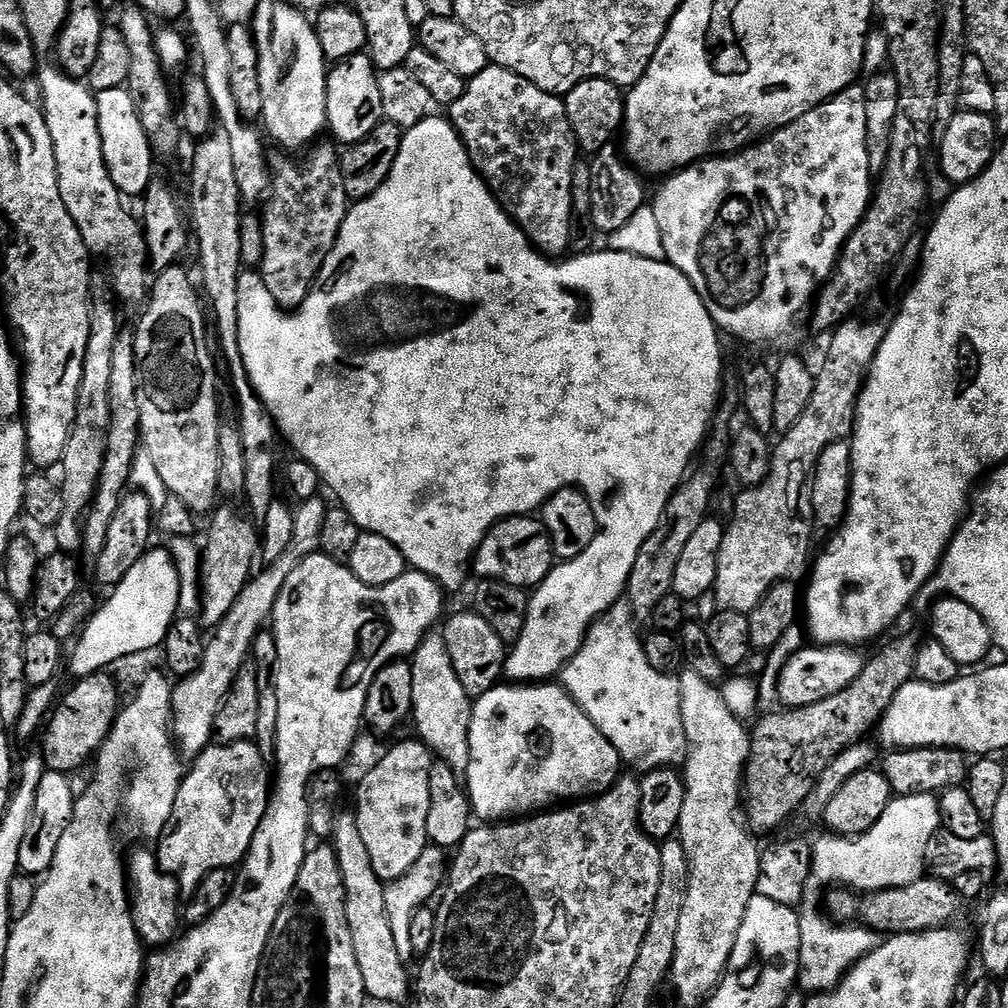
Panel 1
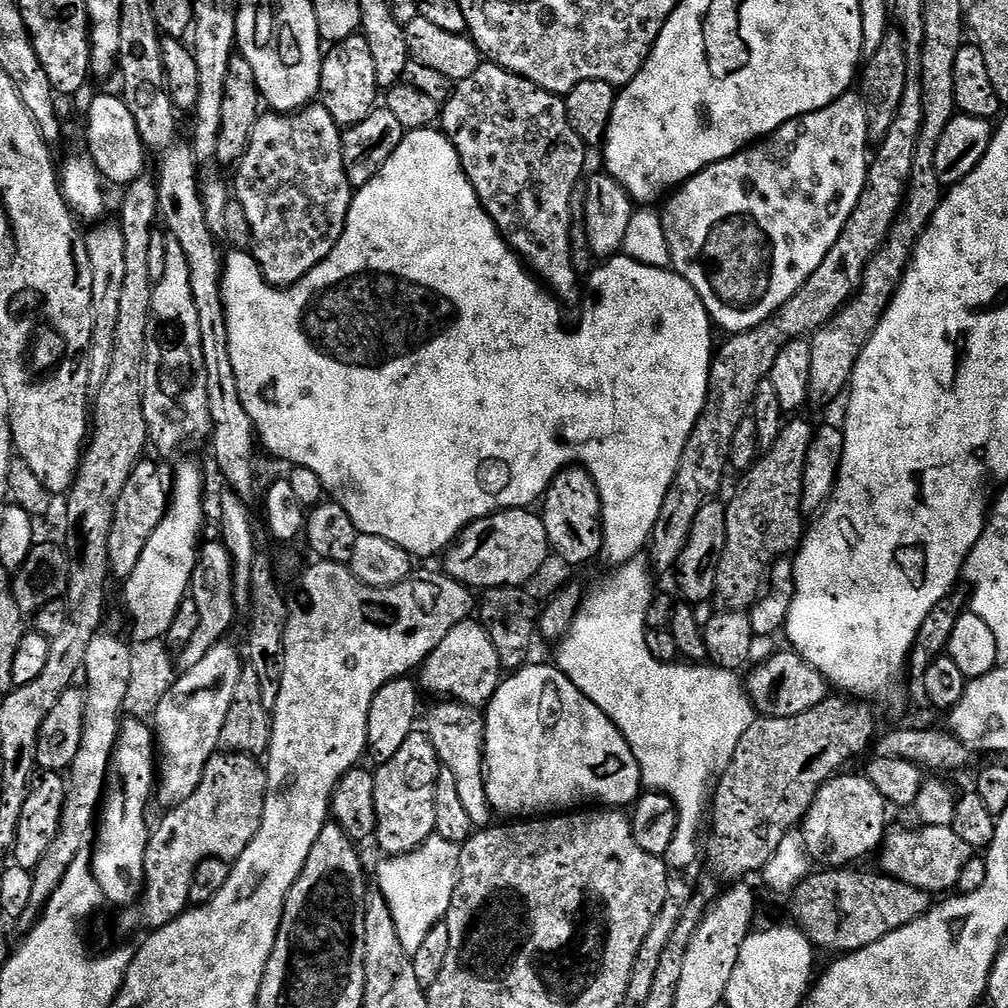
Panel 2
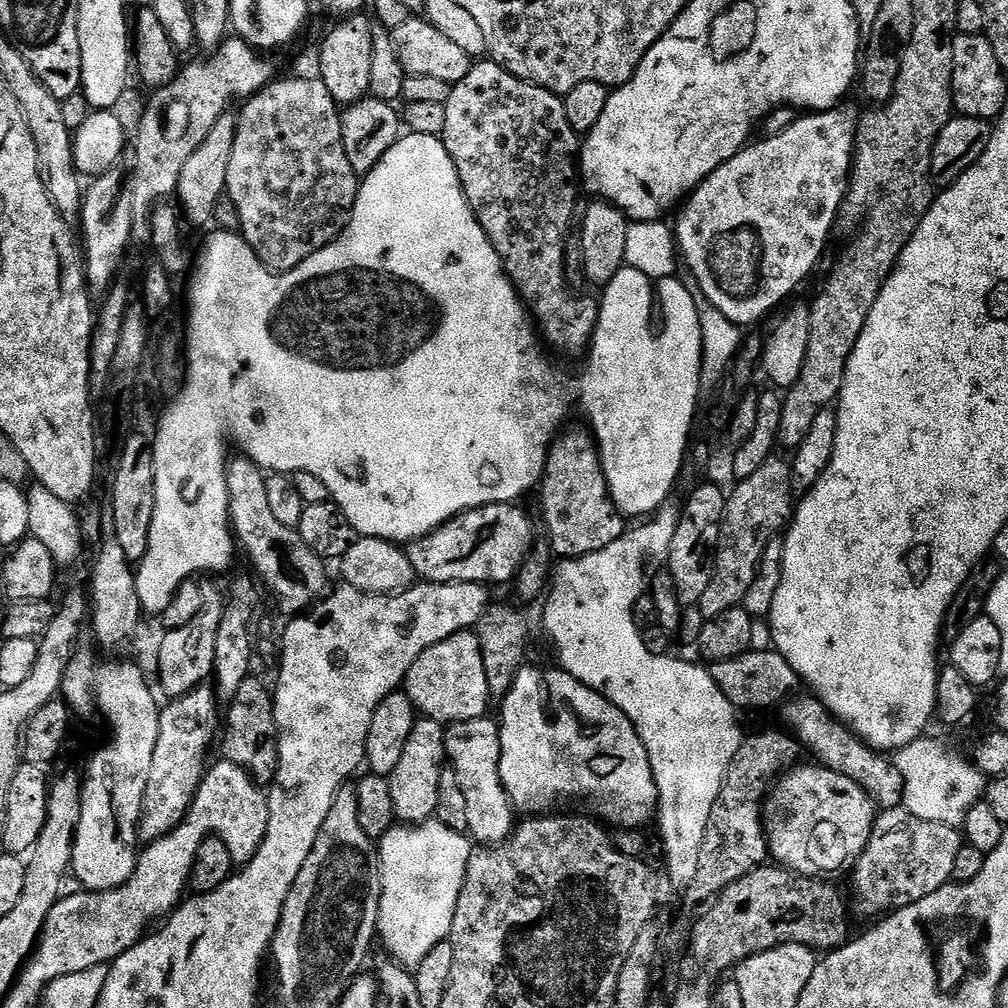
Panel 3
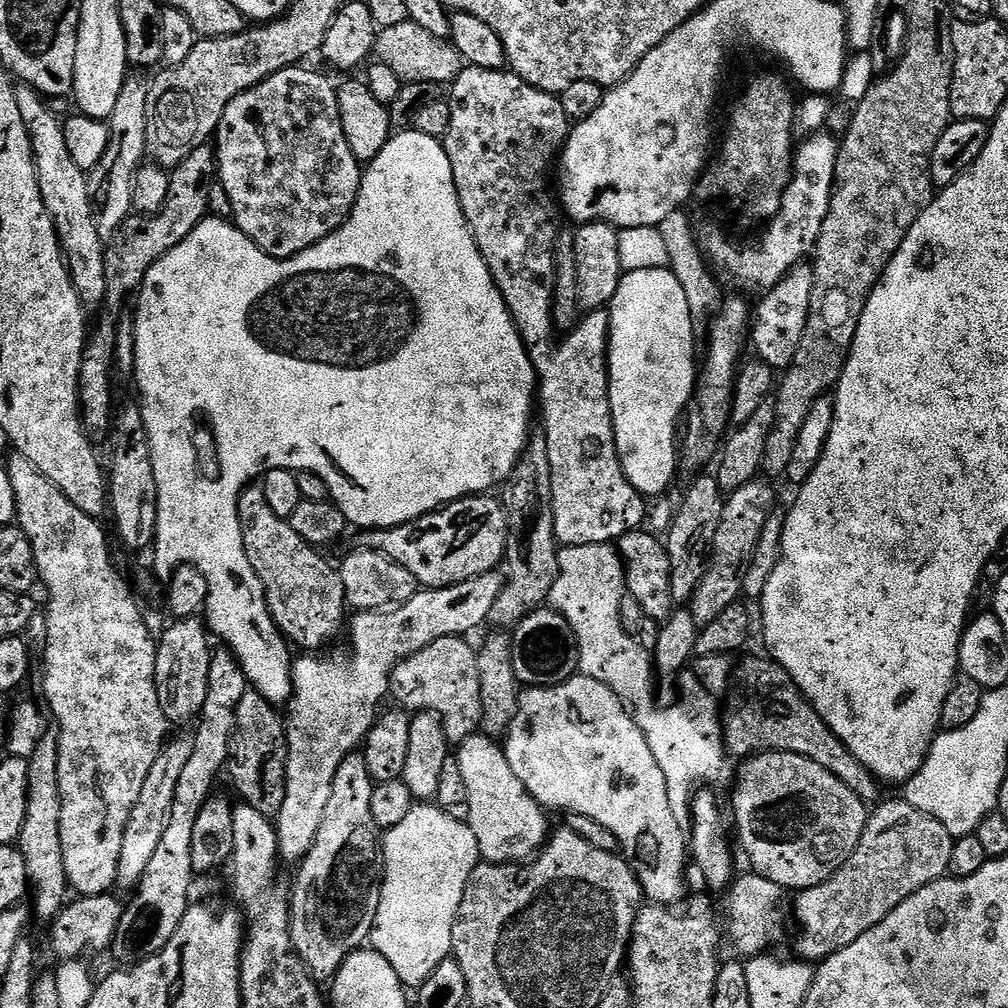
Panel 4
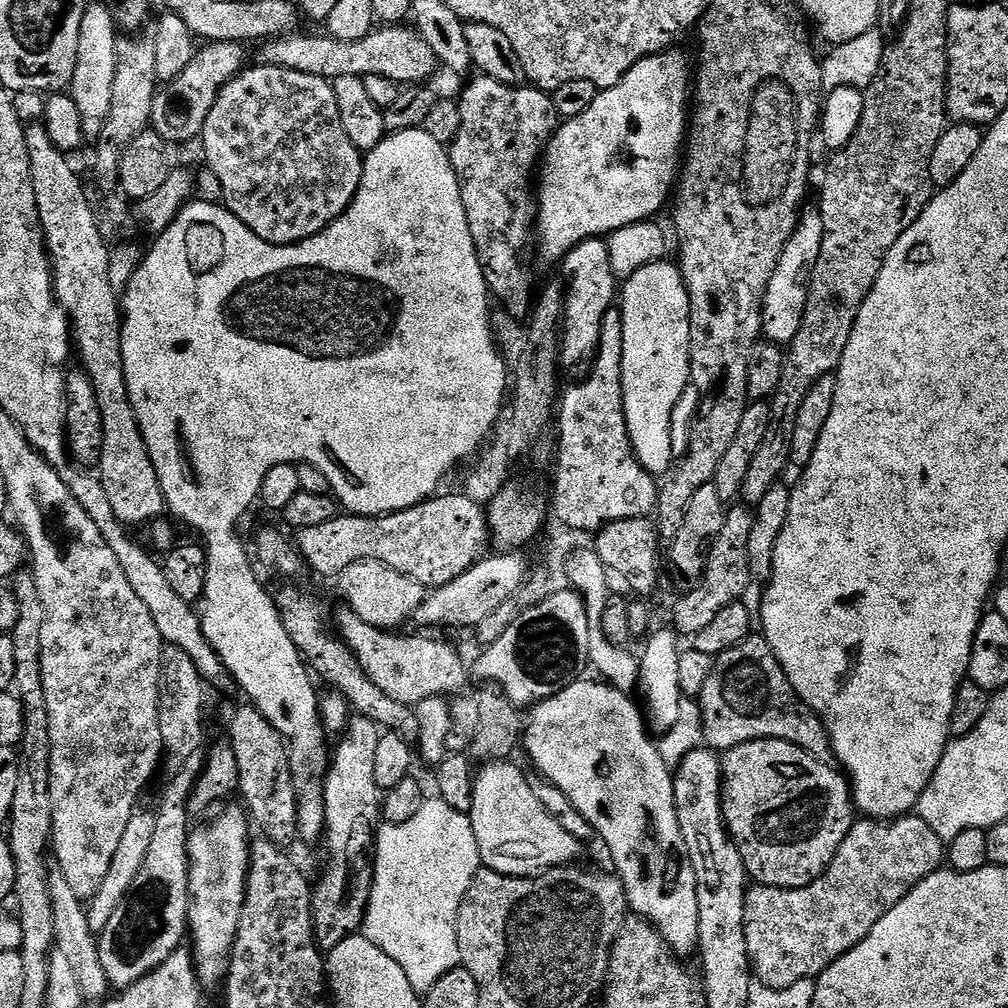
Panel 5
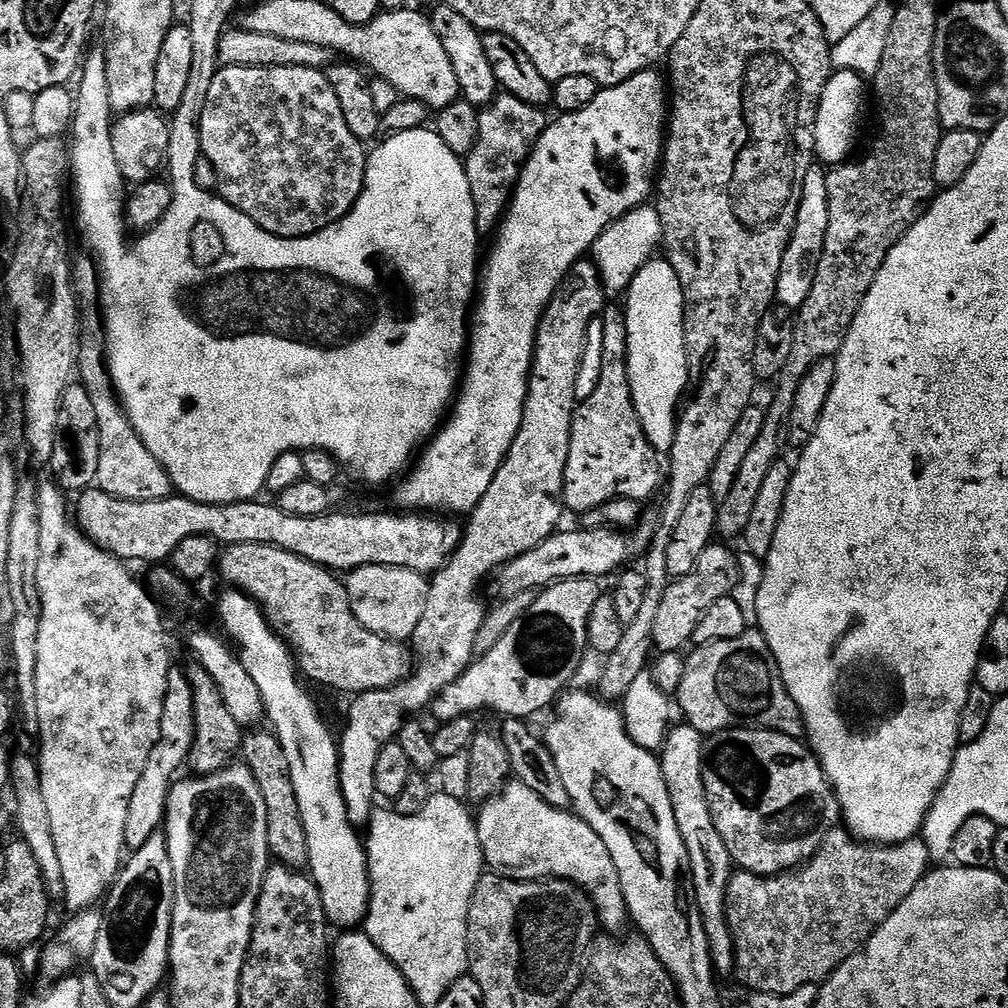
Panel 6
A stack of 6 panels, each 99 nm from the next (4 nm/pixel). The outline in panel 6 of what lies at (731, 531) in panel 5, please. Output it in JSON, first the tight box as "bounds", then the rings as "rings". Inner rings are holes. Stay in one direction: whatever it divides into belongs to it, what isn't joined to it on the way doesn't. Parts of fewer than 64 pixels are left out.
{"bounds":[652,542,738,653],"rings":[[[713,542],[706,550],[702,550],[702,558],[698,558],[696,571],[689,576],[681,576],[669,583],[666,594],[662,598],[662,606],[658,606],[658,620],[654,622],[652,639],[661,653],[681,651],[683,644],[691,641],[694,630],[698,630],[698,622],[702,622],[702,614],[718,602],[718,598],[729,595],[733,591],[738,575],[738,556],[732,553],[727,543]]]}

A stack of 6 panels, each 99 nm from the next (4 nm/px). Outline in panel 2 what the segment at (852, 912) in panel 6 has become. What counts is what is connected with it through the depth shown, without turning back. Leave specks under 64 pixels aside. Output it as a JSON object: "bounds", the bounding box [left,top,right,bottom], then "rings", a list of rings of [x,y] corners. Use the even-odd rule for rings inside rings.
{"bounds":[878,823,974,894],"rings":[[[943,823],[917,827],[896,829],[893,827],[885,835],[878,852],[881,864],[879,867],[883,875],[906,882],[929,894],[951,893],[959,885],[962,866],[966,866],[966,862],[974,854],[974,849],[966,846],[966,842],[962,842],[962,838],[958,838],[958,834],[954,834],[954,830]]]}

